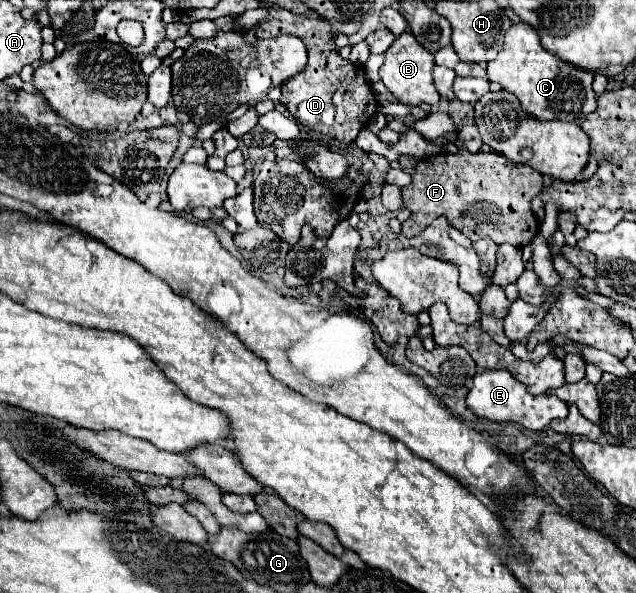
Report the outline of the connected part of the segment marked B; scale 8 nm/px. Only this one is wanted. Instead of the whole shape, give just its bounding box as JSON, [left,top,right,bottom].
[380,32,440,106]

